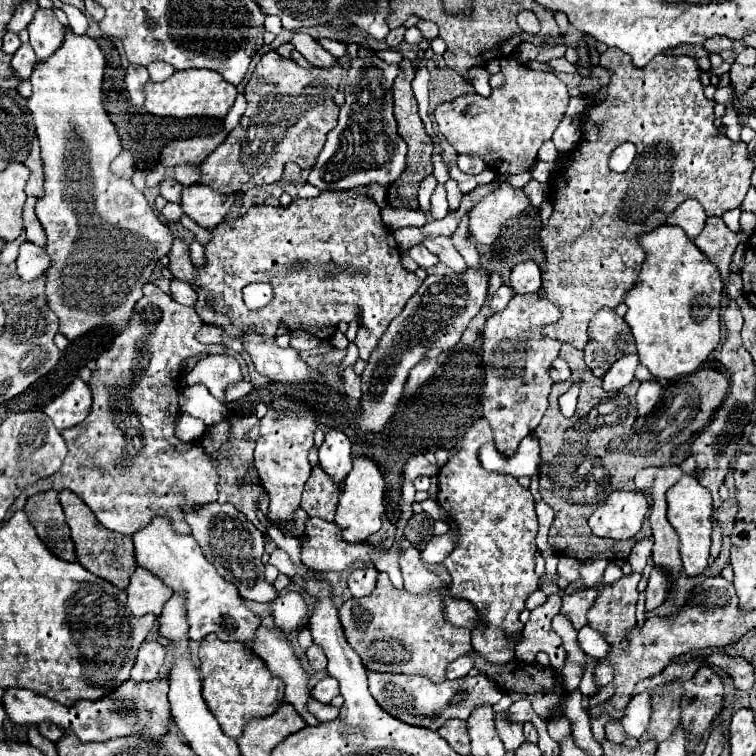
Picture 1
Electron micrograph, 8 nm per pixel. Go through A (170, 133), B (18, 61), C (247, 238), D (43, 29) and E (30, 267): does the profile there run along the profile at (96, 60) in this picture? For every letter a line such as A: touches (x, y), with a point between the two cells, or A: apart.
A: touches (109, 116)
B: touches (33, 69)
C: touches (170, 247)
D: touches (56, 49)
E: touches (50, 258)

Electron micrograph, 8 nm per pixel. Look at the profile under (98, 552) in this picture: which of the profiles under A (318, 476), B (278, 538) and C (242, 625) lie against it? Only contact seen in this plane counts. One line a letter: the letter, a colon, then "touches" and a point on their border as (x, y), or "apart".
A: apart
B: apart
C: touches (134, 552)

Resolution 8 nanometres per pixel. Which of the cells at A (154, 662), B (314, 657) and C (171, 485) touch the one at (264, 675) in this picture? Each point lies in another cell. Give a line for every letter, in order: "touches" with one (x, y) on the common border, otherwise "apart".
A: apart
B: apart
C: apart

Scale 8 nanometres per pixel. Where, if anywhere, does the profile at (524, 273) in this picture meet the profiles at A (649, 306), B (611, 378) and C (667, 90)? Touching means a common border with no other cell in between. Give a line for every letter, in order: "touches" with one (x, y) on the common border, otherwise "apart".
A: apart
B: apart
C: touches (541, 279)

